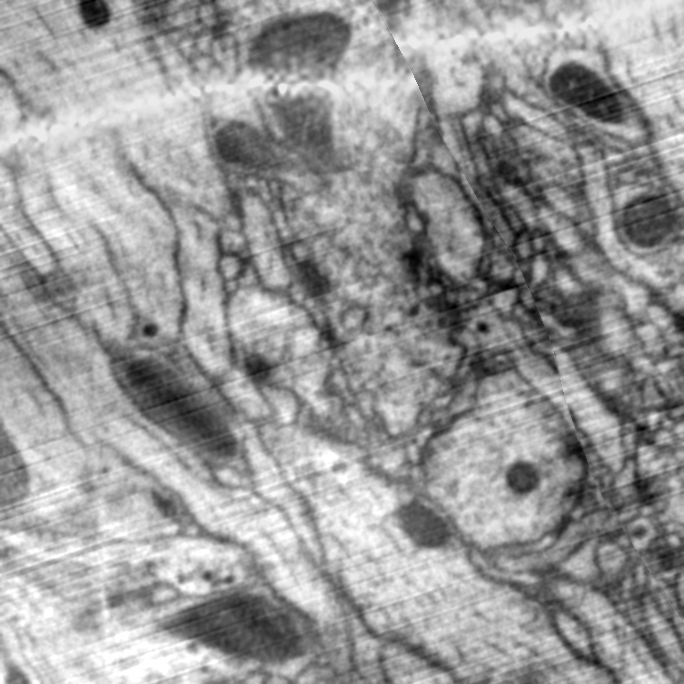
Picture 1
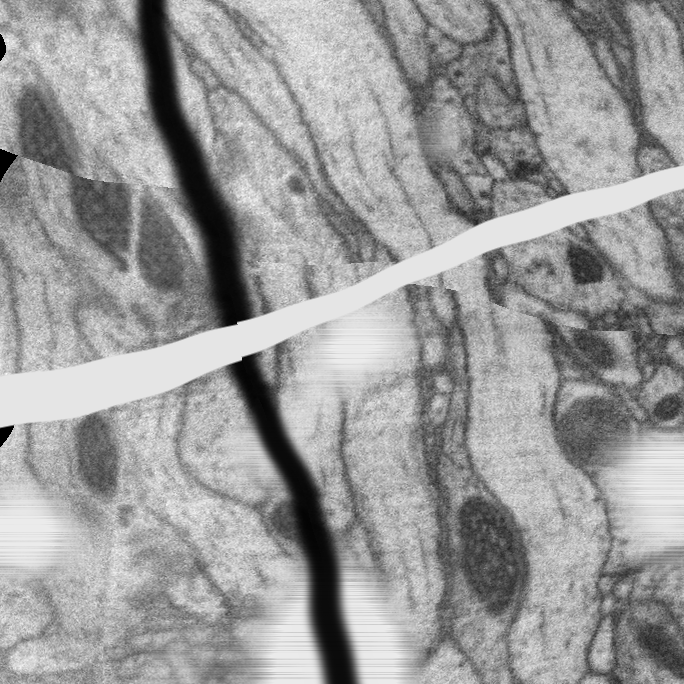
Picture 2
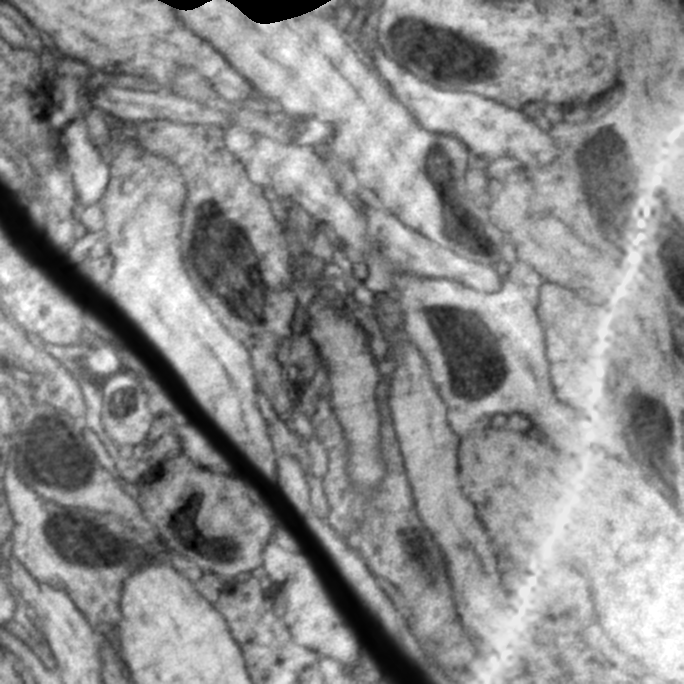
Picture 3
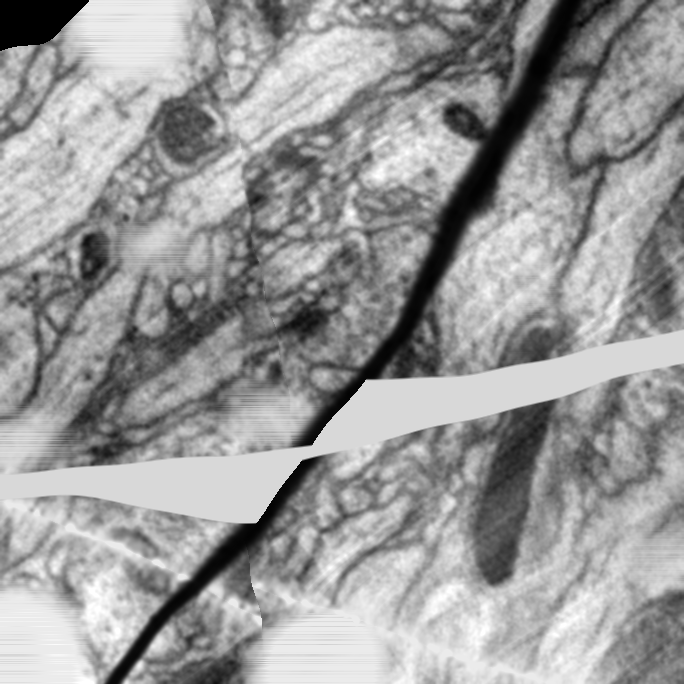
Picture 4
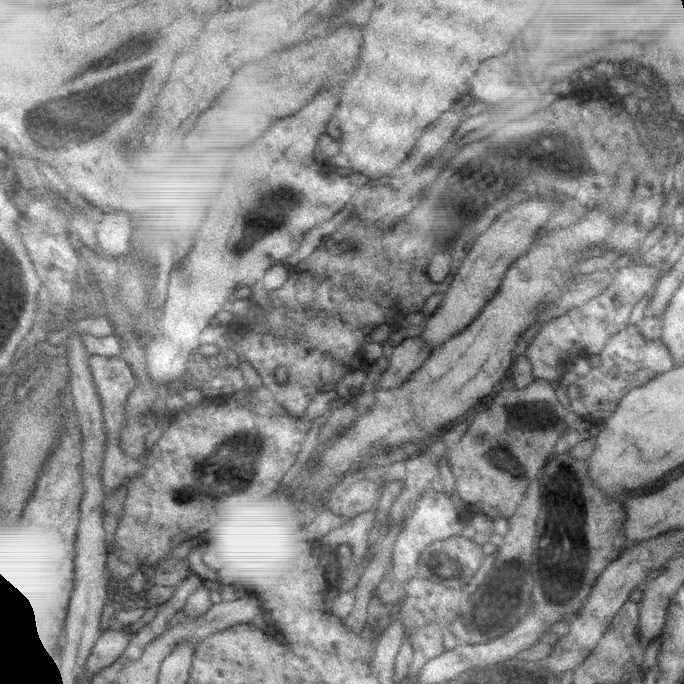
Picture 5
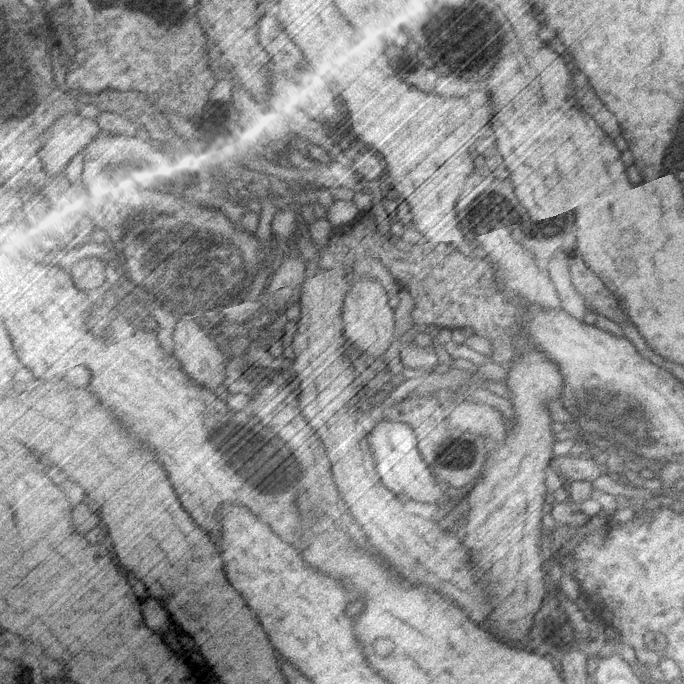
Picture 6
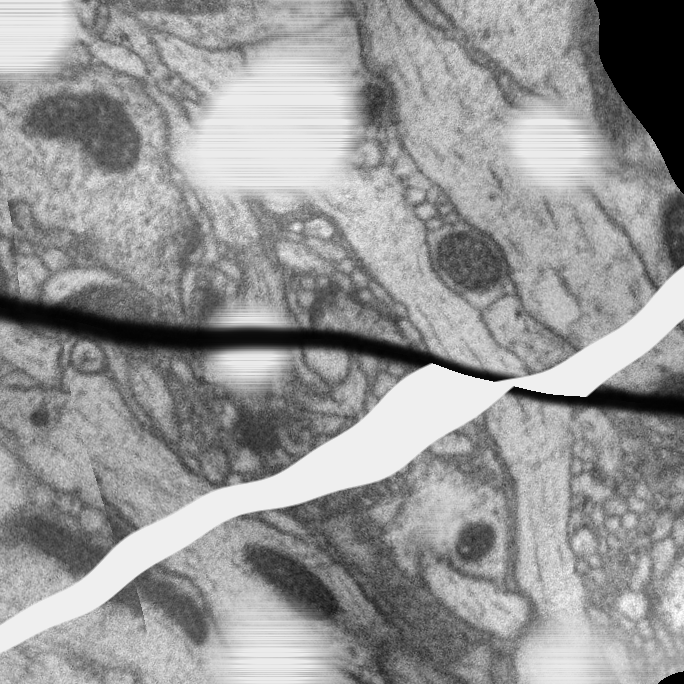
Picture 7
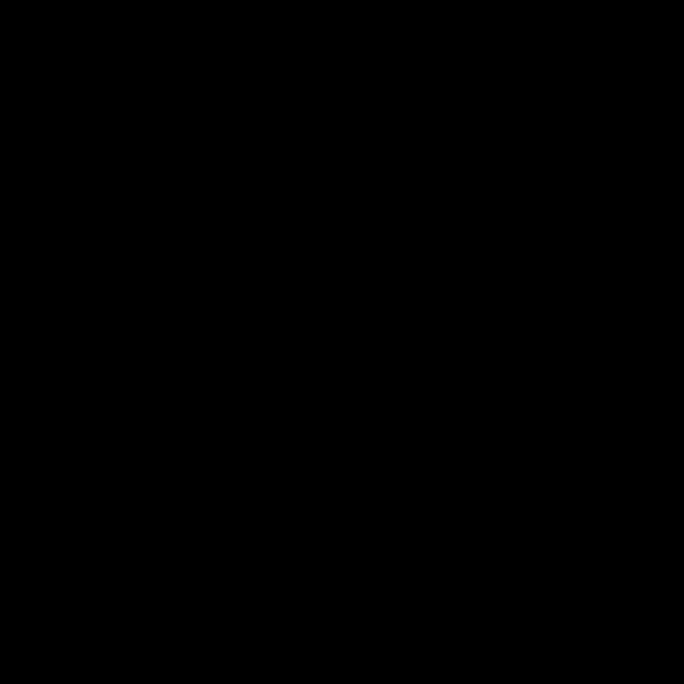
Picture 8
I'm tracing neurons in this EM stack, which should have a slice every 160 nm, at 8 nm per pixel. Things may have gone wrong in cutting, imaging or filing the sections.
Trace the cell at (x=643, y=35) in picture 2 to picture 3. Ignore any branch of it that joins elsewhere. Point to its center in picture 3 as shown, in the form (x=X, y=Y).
(x=75, y=650)

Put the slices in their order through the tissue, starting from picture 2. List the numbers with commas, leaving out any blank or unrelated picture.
2, 3, 5, 1, 4, 7, 6

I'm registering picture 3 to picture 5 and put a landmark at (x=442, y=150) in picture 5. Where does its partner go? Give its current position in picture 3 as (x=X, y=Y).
(x=475, y=549)

